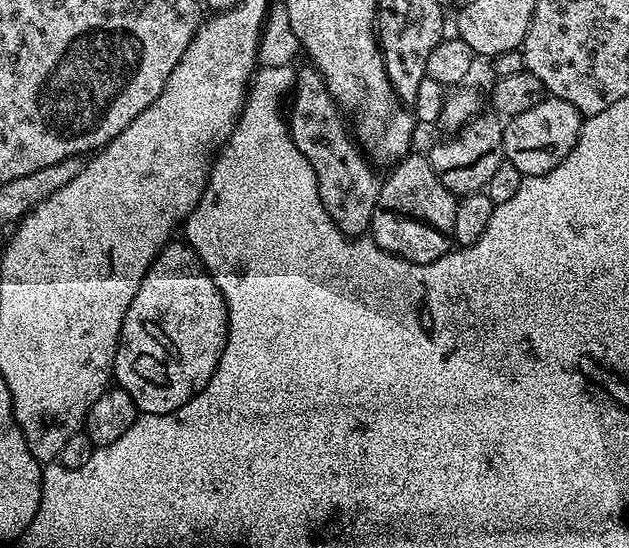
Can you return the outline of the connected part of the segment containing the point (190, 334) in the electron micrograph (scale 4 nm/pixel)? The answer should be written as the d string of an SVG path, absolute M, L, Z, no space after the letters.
M170 242L161 249L153 259L153 265L147 270L139 286L139 294L123 318L121 339L117 342L117 353L113 363L113 376L116 383L135 402L138 413L167 414L179 410L196 392L203 390L215 374L217 364L227 342L229 333L229 311L223 294L215 284L212 276L205 271L201 259L188 243Z

